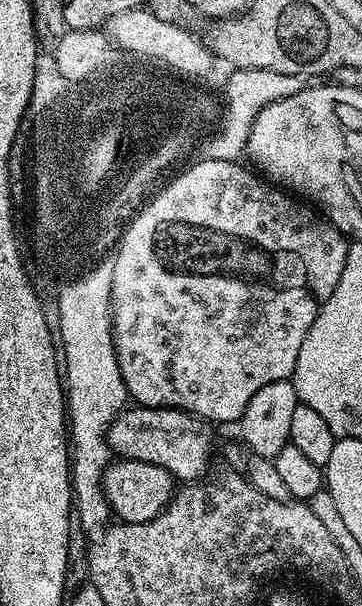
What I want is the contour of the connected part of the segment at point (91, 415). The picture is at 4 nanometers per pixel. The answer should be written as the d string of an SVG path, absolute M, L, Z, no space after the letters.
M99 273L80 281L80 285L72 285L72 289L64 292L64 346L62 346L62 377L66 382L66 421L70 426L70 433L76 436L74 441L75 460L70 465L70 476L73 487L73 510L75 520L78 519L81 529L96 541L102 537L109 526L108 519L112 517L108 496L104 493L102 484L102 470L105 468L103 457L110 453L109 446L103 440L107 438L108 429L117 415L124 412L130 398L128 388L122 377L118 355L116 354L116 338L112 317L114 306L112 303L112 288L108 286L108 276Z

